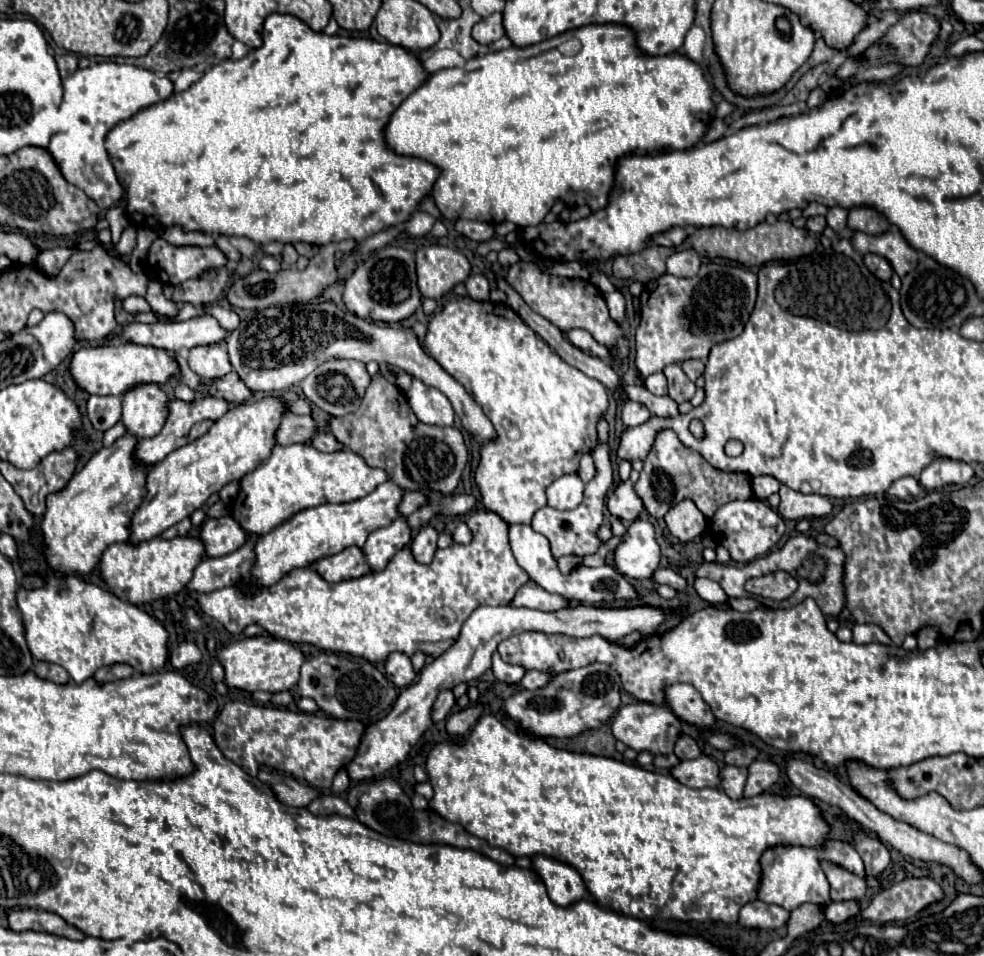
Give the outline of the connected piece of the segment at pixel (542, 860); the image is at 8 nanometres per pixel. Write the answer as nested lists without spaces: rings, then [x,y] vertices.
[[[538,855],[532,859],[532,867],[546,883],[548,895],[556,905],[570,905],[574,901],[588,897],[588,891],[584,887],[580,873],[570,865],[560,863],[552,857]]]

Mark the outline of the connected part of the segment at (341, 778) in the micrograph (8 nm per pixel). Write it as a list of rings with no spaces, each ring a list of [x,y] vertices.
[[[340,769],[340,773],[336,773],[336,777],[334,777],[332,791],[334,791],[336,795],[340,795],[340,793],[344,793],[344,791],[348,790],[349,787],[350,777],[348,777],[348,773],[346,773],[344,769]]]

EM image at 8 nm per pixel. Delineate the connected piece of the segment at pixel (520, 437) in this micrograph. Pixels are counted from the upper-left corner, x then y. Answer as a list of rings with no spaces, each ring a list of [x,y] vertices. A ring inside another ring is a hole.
[[[456,297],[456,299],[450,299],[444,309],[430,319],[428,323],[428,333],[426,333],[426,341],[424,341],[424,347],[426,351],[474,397],[474,401],[482,407],[484,415],[492,421],[494,429],[496,429],[496,439],[488,441],[488,443],[482,443],[480,445],[480,463],[478,463],[478,469],[476,469],[476,485],[478,485],[478,491],[480,491],[480,499],[482,499],[482,505],[484,509],[488,511],[494,511],[494,513],[500,513],[500,517],[504,521],[508,521],[510,525],[512,523],[530,523],[532,515],[546,505],[546,487],[550,485],[550,481],[566,475],[566,473],[578,473],[578,465],[580,465],[580,457],[584,453],[592,453],[596,447],[598,447],[598,421],[606,417],[606,411],[608,411],[608,391],[606,387],[596,381],[596,379],[590,379],[588,375],[584,375],[582,371],[570,367],[562,357],[558,357],[556,351],[552,351],[548,347],[546,341],[538,339],[538,335],[506,305],[502,303],[492,303],[492,301],[472,301],[470,297]]]

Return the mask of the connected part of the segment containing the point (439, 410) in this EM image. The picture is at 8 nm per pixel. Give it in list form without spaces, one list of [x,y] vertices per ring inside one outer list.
[[[412,379],[412,387],[406,391],[408,403],[416,417],[426,425],[452,425],[454,409],[444,393],[430,389],[420,379]]]

